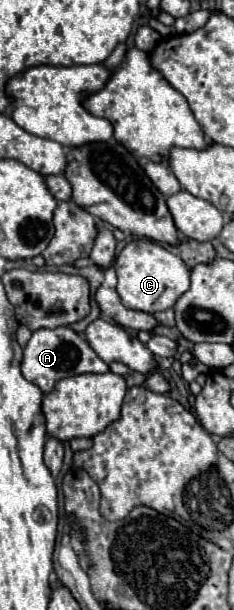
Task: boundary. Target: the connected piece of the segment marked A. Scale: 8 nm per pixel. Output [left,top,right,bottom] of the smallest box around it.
[21,326,109,394]

